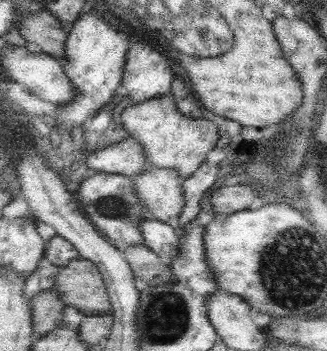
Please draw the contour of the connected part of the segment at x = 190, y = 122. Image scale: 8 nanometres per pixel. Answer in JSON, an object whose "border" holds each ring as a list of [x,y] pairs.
{"border":[[[176,76],[171,81],[168,94],[126,107],[119,118],[123,130],[139,143],[146,164],[173,169],[184,179],[204,161],[204,156],[215,146],[218,138],[217,126],[211,121],[202,121],[200,115],[196,96],[182,78]]]}

